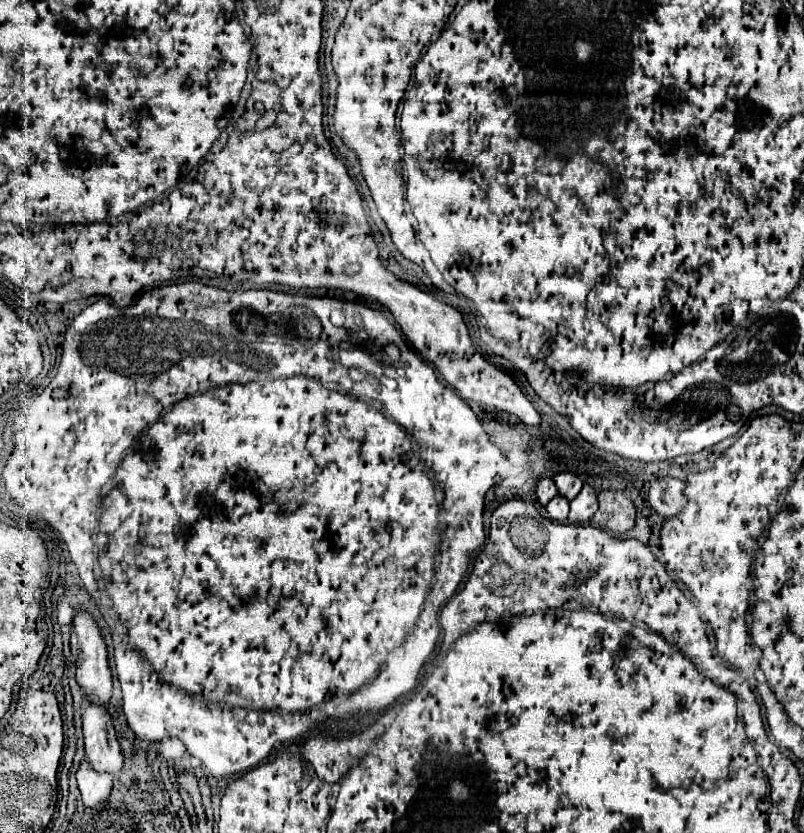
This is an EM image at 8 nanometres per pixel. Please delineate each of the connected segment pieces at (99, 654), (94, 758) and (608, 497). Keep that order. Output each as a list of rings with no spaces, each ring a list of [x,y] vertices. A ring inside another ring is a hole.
[[[87,612],[73,618],[71,652],[77,664],[77,684],[87,698],[107,706],[111,698],[111,670],[107,662],[107,646],[95,620]]]
[[[83,698],[83,734],[87,760],[97,772],[117,774],[123,768],[123,754],[105,708]]]
[[[601,492],[593,524],[611,534],[625,534],[635,526],[635,506],[623,492]]]

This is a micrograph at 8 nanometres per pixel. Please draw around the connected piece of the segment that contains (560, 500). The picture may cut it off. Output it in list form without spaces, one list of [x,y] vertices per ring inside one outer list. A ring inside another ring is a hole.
[[[555,496],[547,506],[547,514],[551,520],[555,522],[565,522],[567,514],[569,514],[569,500],[563,496]]]

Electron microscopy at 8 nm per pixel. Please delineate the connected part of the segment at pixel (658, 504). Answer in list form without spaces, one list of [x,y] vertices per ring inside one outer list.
[[[661,478],[649,488],[649,504],[661,518],[673,518],[683,510],[687,498],[683,494],[683,480],[679,478]]]

